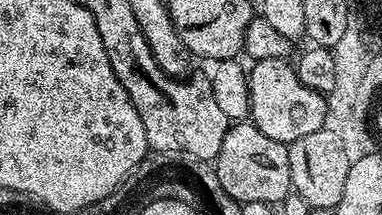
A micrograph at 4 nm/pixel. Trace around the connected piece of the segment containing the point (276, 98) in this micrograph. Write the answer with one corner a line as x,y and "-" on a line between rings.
257,59
247,72
250,119
266,137
285,145
307,137
315,131
325,130
327,98
321,92
302,85
295,66
283,59

